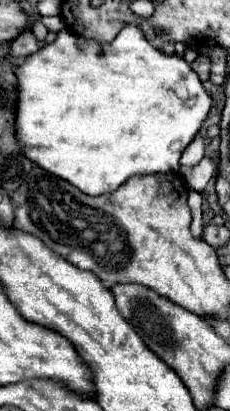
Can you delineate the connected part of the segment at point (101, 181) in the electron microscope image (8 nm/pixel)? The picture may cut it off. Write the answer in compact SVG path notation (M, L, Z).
M126 26L120 30L120 34L110 44L98 44L90 40L82 40L80 36L74 36L66 30L58 32L56 40L52 44L42 46L38 52L30 54L24 64L18 66L18 136L22 136L22 148L26 148L26 156L34 160L38 166L42 166L46 172L70 182L78 190L90 196L102 196L114 192L118 186L122 186L132 176L146 176L156 172L176 172L180 168L180 156L184 148L194 140L198 130L202 128L210 108L212 108L212 96L206 92L202 80L192 70L192 66L178 54L164 54L156 50L140 32L136 26Z

